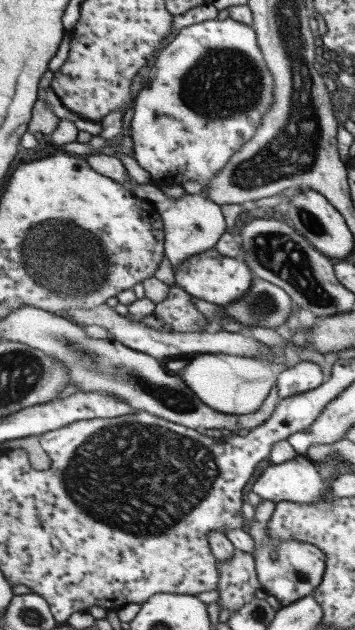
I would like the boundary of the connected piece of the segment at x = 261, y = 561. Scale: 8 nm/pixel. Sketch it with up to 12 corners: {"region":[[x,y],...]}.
{"region":[[275,503],[254,507],[246,526],[262,595],[287,607],[313,595],[327,553],[291,540],[275,546]]}

